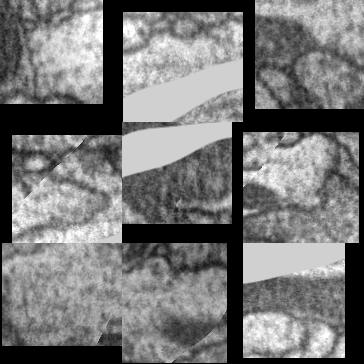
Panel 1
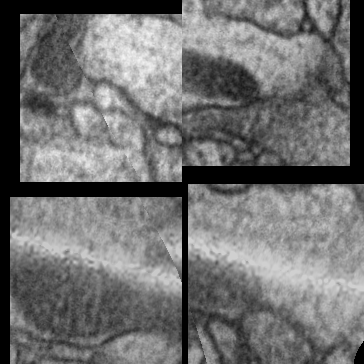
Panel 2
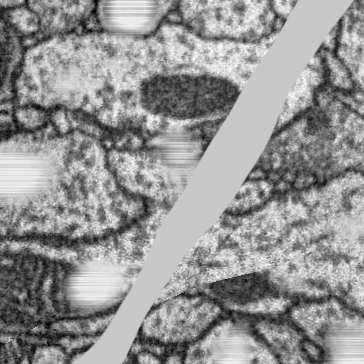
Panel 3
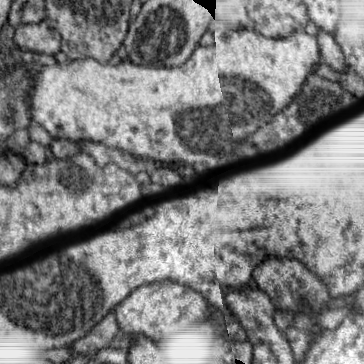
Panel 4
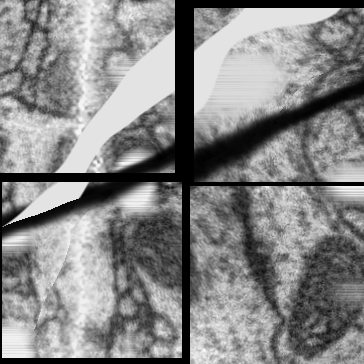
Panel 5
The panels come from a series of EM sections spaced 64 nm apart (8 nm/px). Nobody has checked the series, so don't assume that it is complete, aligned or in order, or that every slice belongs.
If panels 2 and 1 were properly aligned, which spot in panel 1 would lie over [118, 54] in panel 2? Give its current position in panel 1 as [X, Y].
[57, 62]

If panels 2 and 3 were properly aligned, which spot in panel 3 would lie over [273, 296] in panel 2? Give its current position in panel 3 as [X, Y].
[318, 291]

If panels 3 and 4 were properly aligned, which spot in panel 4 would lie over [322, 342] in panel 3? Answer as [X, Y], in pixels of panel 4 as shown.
[286, 313]

